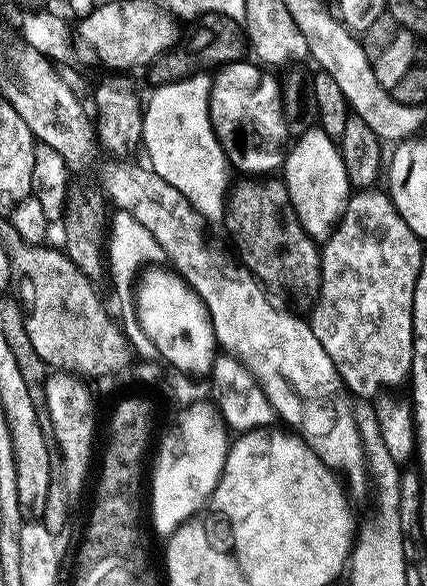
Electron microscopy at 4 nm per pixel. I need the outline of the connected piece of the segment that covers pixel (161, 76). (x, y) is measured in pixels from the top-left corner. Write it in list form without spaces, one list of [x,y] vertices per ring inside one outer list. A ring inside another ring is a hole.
[[[221,16],[200,21],[203,22],[192,31],[191,37],[184,36],[174,49],[167,50],[158,61],[151,62],[149,72],[152,86],[168,85],[170,81],[184,81],[196,77],[198,73],[207,73],[225,65],[232,65],[234,61],[242,61],[248,56],[249,42],[240,22],[232,17]]]

